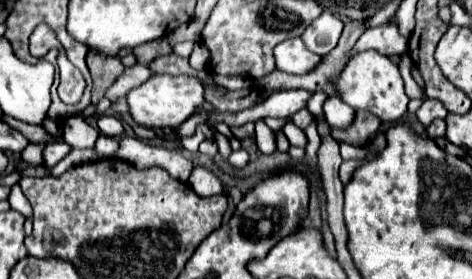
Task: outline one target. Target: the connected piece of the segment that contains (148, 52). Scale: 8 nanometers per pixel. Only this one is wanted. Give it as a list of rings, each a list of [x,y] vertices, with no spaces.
[[[166,38],[146,42],[146,44],[136,46],[136,48],[132,50],[132,54],[136,56],[136,60],[142,62],[142,64],[150,64],[156,56],[160,56],[160,54],[168,54],[168,52],[172,52],[172,46],[168,44]]]

